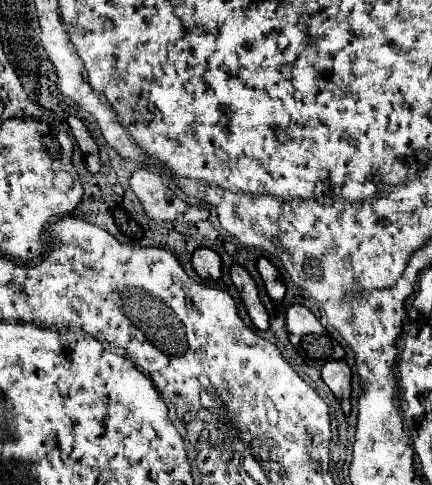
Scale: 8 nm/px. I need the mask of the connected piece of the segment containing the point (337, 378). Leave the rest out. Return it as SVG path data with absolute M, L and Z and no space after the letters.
M326 362L322 366L322 382L332 390L344 414L350 414L350 368L346 362Z

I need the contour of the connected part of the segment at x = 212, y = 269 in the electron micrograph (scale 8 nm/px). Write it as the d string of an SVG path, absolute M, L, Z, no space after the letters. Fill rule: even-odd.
M198 248L194 254L192 254L192 266L196 270L198 276L202 278L208 278L208 280L218 280L220 278L220 256L210 250L210 248Z

